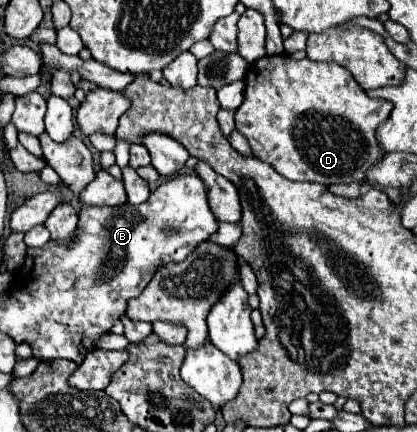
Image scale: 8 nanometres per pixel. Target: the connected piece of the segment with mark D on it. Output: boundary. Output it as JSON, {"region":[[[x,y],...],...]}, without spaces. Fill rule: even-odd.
{"region":[[[265,55],[249,65],[245,99],[235,113],[235,125],[247,137],[253,155],[271,163],[287,179],[323,185],[361,183],[373,161],[383,157],[375,131],[391,111],[391,101],[369,99],[353,75],[337,63]]]}

